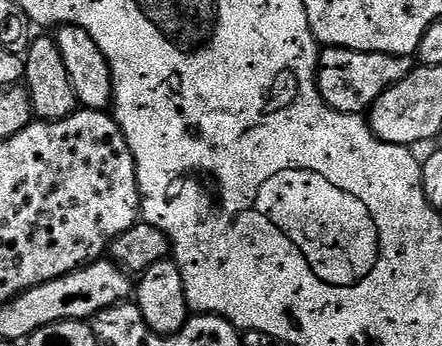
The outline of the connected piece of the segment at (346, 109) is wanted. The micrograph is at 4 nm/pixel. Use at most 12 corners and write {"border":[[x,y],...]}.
{"border":[[327,46],[318,87],[336,112],[365,115],[415,68],[405,54]]}

